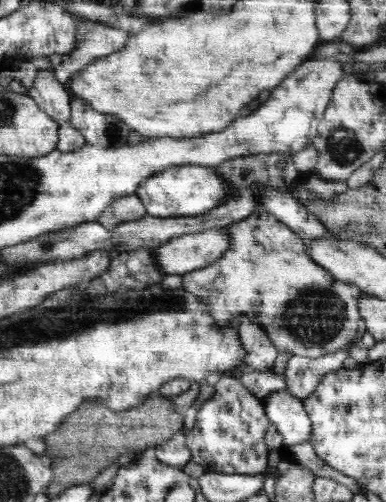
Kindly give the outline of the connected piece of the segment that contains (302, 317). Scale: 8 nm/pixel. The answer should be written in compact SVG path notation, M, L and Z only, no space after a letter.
M257 209L245 219L225 226L230 233L230 247L212 264L182 277L185 288L202 297L218 325L230 319L240 321L242 316L255 322L277 348L277 352L290 352L294 356L315 359L334 354L346 348L362 331L358 303L362 295L357 285L338 280L333 273L310 255L310 247L290 227L274 218L270 211Z

